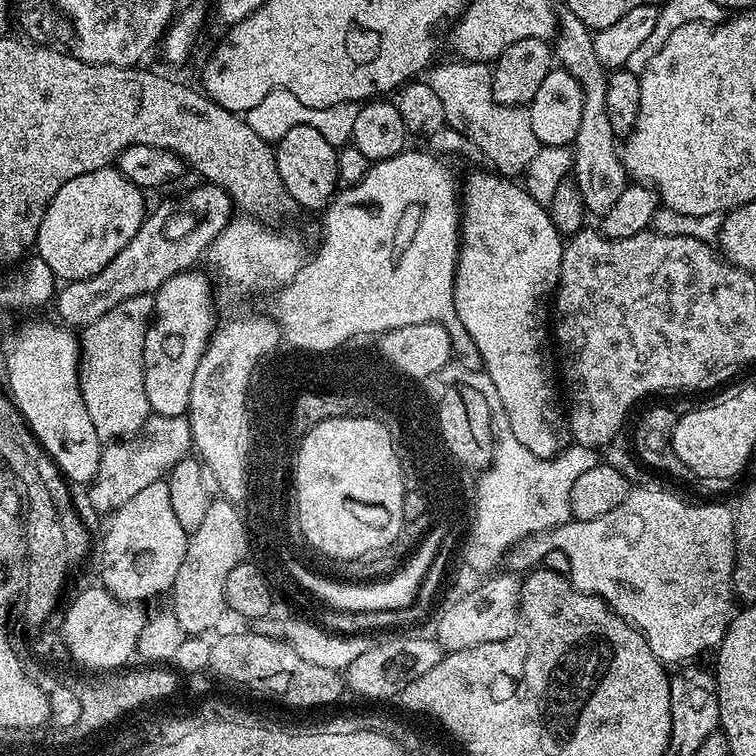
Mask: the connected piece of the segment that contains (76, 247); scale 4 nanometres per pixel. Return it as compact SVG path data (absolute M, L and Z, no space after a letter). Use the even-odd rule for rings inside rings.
M115 167L99 168L90 174L82 174L78 178L70 178L58 194L50 202L46 214L42 218L42 226L36 235L34 245L39 259L50 266L52 273L56 275L57 281L71 282L73 280L88 280L94 274L106 270L110 262L125 246L138 234L138 230L144 224L146 213L144 213L145 193L134 182L130 182Z

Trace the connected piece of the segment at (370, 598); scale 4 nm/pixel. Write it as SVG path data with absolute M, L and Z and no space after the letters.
M436 529L429 530L427 538L417 543L415 550L409 555L408 560L395 570L392 575L379 581L369 582L336 582L321 574L316 577L316 584L312 588L311 597L320 599L328 604L333 611L342 612L385 612L388 609L402 609L415 603L416 595L420 591L421 582L428 573L437 553L441 551L447 541L448 534L436 534Z

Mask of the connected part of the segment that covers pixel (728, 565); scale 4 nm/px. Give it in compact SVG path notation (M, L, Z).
M633 487L621 504L614 506L606 514L589 520L569 520L566 524L559 524L557 528L551 529L543 537L545 549L557 548L566 554L570 560L568 576L571 579L572 587L587 596L599 598L616 612L625 622L632 625L637 632L644 636L648 648L656 656L657 660L665 666L683 665L685 662L692 662L699 652L707 648L716 650L723 641L724 632L727 630L730 621L728 614L728 596L730 600L730 585L732 583L732 556L730 555L730 537L734 532L734 516L731 511L727 512L720 504L687 504L680 496L667 492L664 488L636 488Z

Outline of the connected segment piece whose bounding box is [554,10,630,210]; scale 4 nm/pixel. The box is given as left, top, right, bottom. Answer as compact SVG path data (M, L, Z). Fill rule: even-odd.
M564 10L558 16L558 37L554 42L554 56L558 61L559 67L573 75L577 80L582 91L584 91L584 102L580 124L574 129L576 136L576 149L573 150L572 156L576 161L572 164L574 183L578 187L581 198L584 200L585 209L592 209L594 197L598 192L594 188L602 189L604 195L608 196L609 203L618 202L622 190L630 183L628 171L624 168L623 159L618 155L618 137L616 131L610 126L610 114L606 106L606 86L608 85L608 76L602 62L598 62L598 54L594 54L594 42L592 41L593 33L573 12Z

